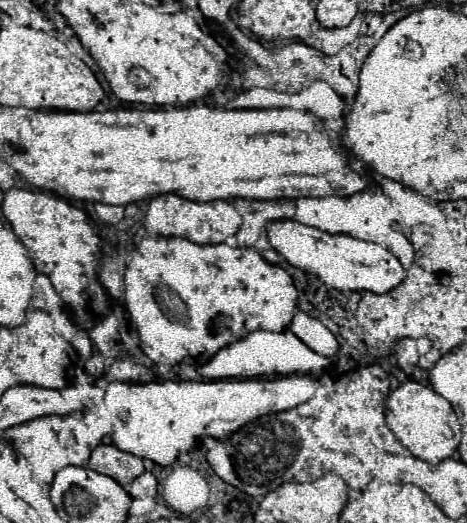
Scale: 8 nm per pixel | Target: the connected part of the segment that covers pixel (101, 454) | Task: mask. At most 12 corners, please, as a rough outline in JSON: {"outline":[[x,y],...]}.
{"outline":[[99,444],[89,468],[127,486],[145,470],[141,458]]}

